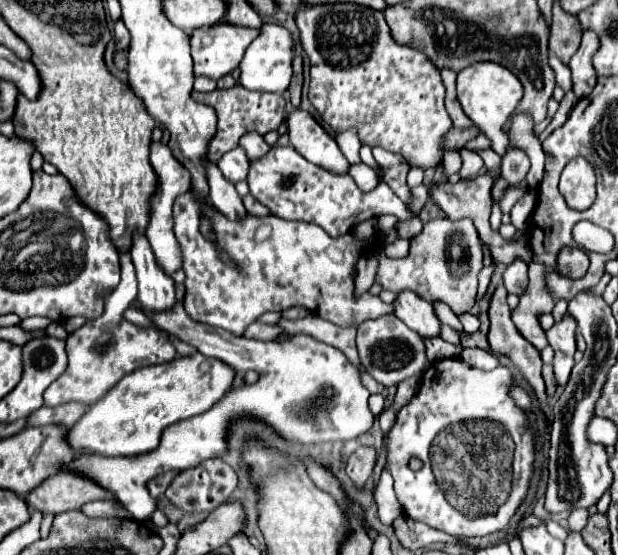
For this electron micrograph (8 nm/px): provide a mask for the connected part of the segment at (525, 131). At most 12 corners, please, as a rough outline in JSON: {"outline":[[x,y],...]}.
{"outline":[[516,115],[508,131],[514,147],[528,153],[530,189],[540,185],[544,151],[532,133],[530,115]]}

